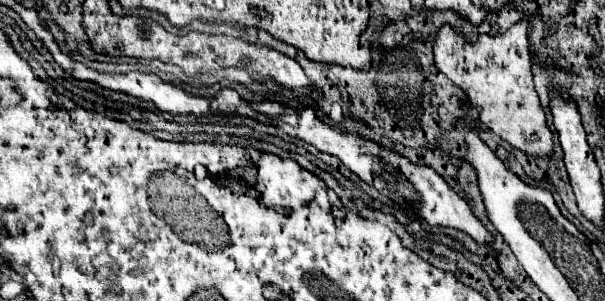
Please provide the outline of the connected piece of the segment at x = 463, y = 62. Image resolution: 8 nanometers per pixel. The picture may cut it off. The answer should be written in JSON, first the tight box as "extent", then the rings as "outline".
{"extent":[433,21,551,155],"outline":[[[517,21],[501,35],[479,35],[475,43],[469,43],[465,35],[451,25],[441,25],[433,53],[435,65],[441,73],[469,95],[471,105],[479,111],[481,123],[515,149],[529,155],[551,155],[551,131],[545,123],[545,113],[533,87],[527,21]]]}

